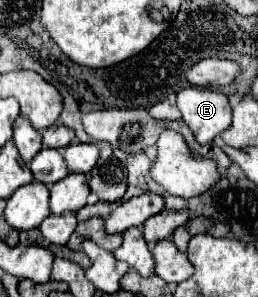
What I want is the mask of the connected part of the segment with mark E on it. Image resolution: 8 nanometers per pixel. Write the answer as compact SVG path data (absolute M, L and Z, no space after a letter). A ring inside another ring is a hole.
M197 86L183 88L177 94L177 106L199 144L211 142L231 124L229 98L221 90L203 90Z

